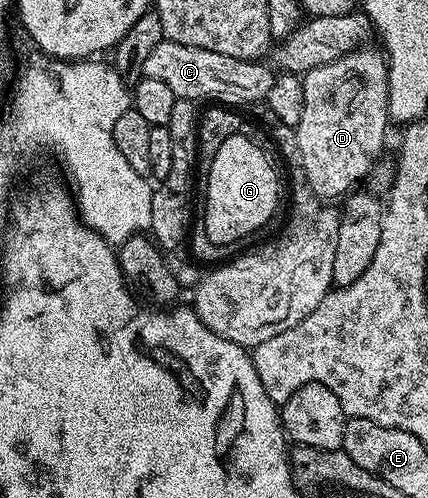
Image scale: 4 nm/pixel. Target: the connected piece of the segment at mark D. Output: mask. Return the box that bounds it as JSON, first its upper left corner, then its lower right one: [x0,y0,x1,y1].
[295,48,390,200]

